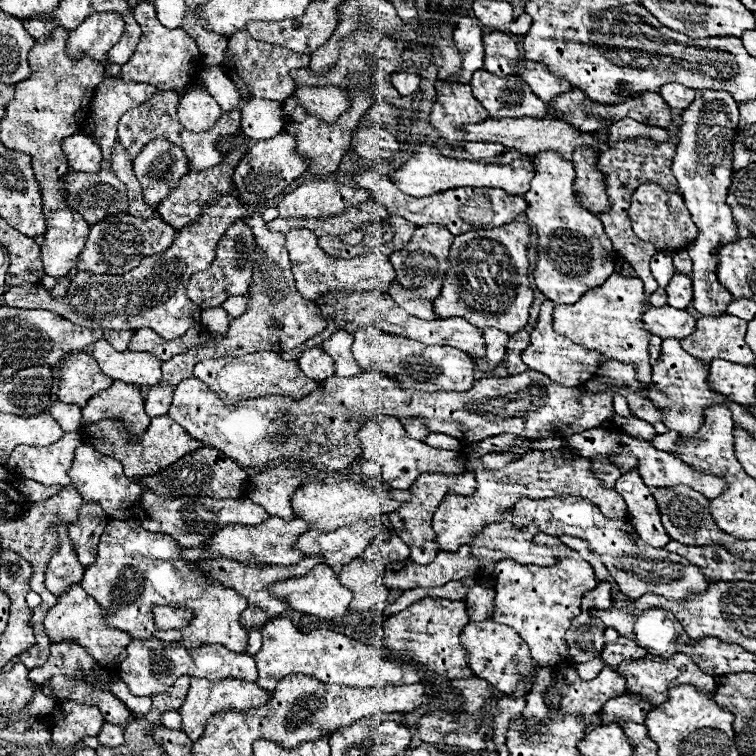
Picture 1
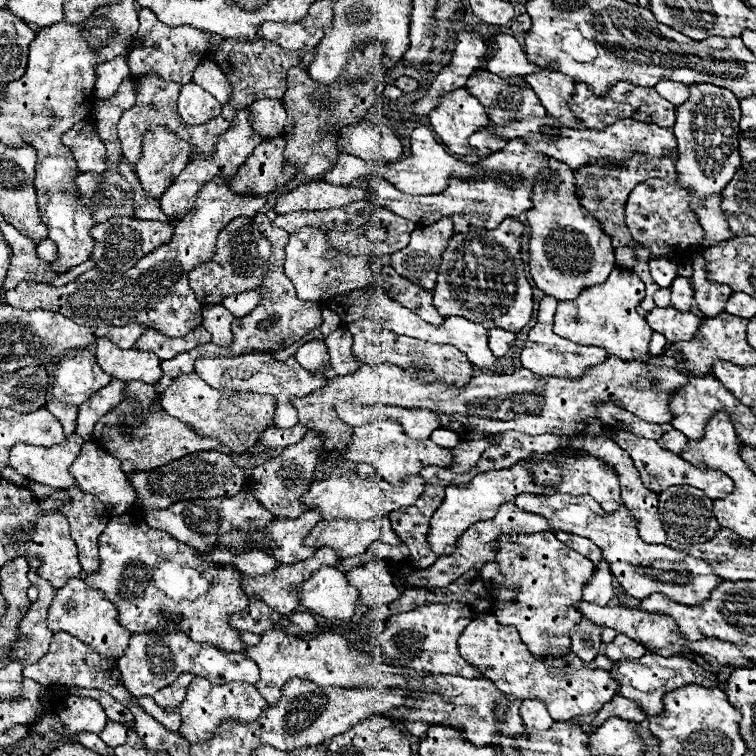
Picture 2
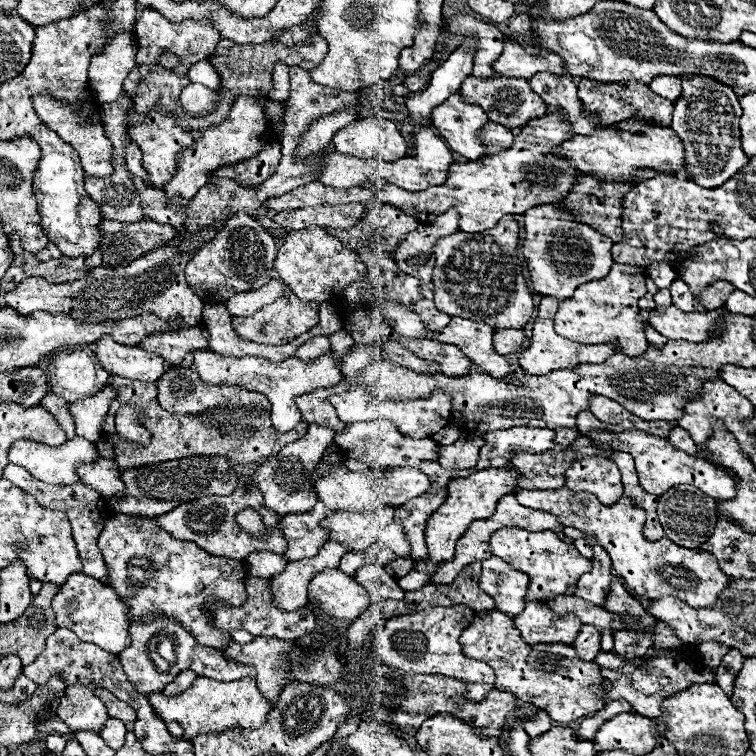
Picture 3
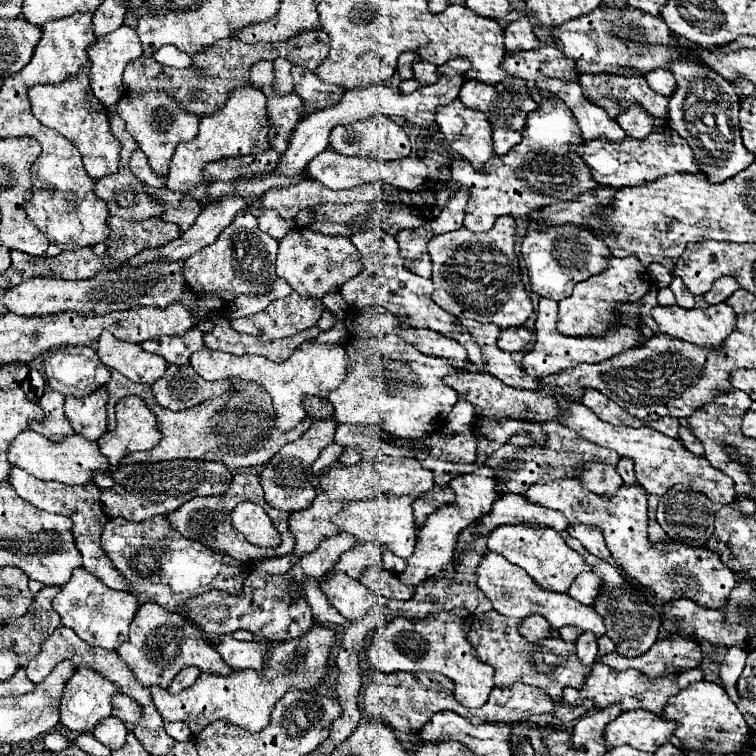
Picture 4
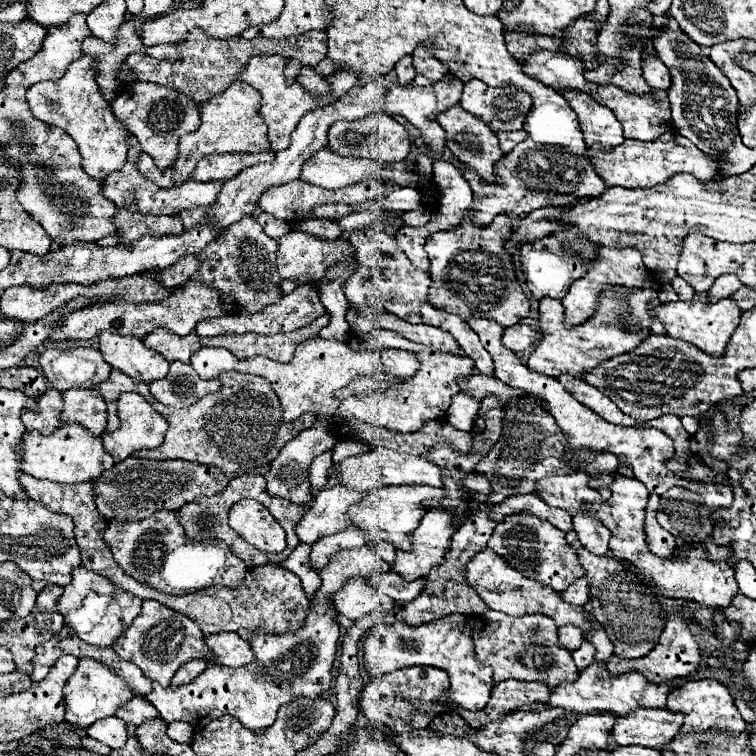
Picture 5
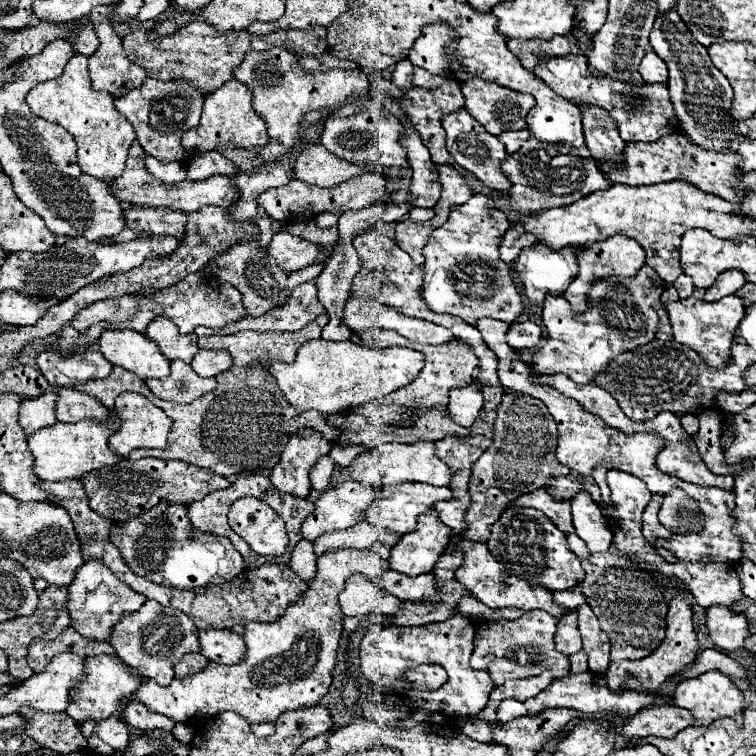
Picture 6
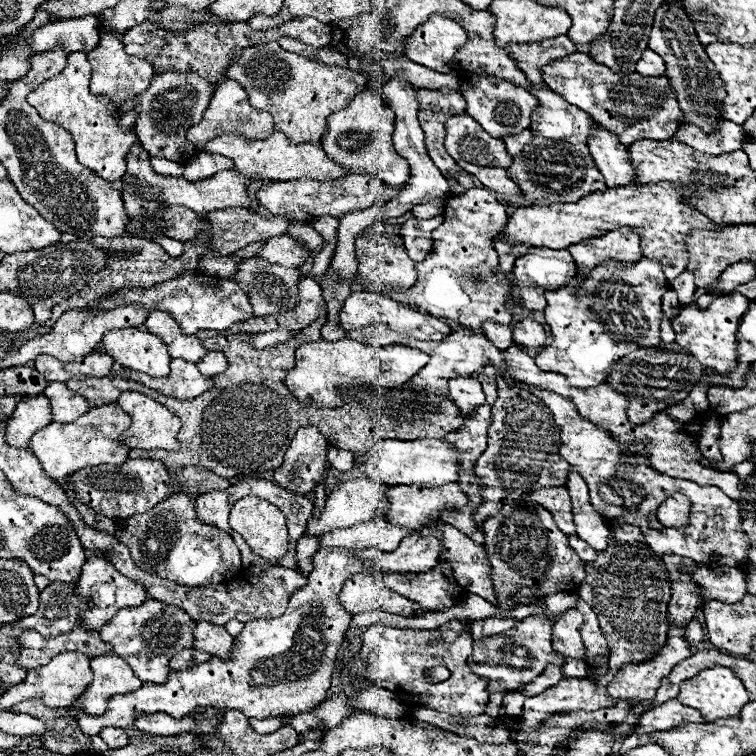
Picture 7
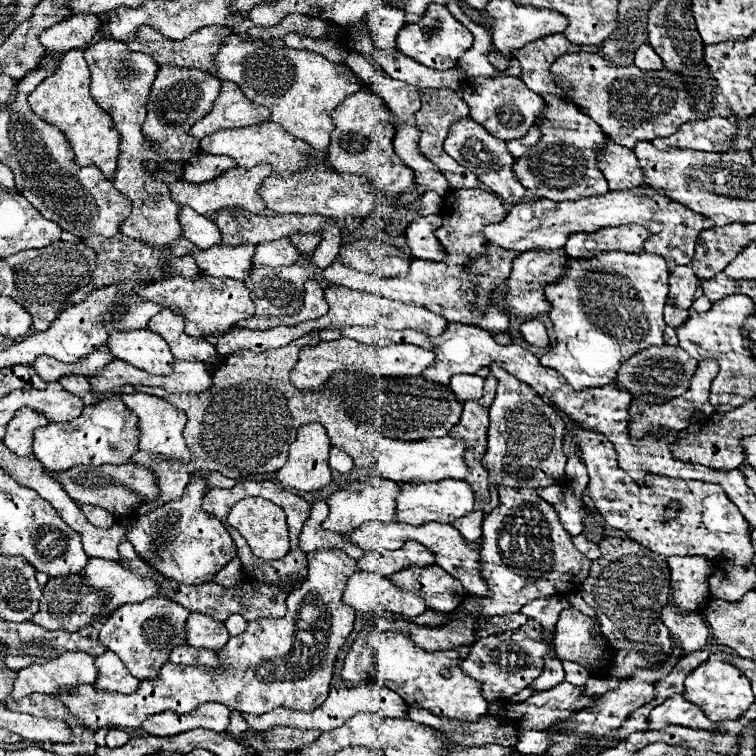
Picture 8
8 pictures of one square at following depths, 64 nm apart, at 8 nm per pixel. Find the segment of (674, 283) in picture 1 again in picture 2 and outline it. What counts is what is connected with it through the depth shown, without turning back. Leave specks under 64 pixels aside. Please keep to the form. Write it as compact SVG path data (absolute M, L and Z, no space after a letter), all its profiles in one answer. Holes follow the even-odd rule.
M678 276L678 278L672 282L670 290L672 290L672 306L676 306L678 310L688 312L690 306L692 306L692 300L694 300L694 290L690 288L688 278Z

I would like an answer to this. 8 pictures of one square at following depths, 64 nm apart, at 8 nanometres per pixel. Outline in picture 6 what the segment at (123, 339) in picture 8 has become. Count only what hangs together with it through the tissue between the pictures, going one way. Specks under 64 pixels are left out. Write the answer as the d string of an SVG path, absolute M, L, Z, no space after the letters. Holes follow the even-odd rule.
M106 330L100 336L100 352L114 364L140 378L166 378L170 360L146 334L134 330Z

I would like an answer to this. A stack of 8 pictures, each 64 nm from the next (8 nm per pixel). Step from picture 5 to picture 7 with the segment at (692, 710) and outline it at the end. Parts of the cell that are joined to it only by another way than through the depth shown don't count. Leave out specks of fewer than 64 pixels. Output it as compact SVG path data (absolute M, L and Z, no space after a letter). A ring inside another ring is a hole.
M712 666L702 670L694 678L688 678L686 682L680 684L678 698L686 706L700 710L700 714L704 714L704 722L712 722L718 718L738 718L742 706L750 702L744 682L738 676L734 676L734 672L726 666Z

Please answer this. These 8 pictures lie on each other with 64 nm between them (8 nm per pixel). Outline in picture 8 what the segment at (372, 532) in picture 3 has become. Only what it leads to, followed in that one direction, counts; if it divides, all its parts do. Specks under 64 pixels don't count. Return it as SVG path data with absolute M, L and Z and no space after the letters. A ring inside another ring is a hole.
M444 478L438 482L416 482L410 480L402 486L402 494L396 502L396 522L406 522L406 524L426 524L426 522L440 522L440 524L450 524L456 518L466 516L468 512L474 510L474 490L466 480L454 480L454 478Z

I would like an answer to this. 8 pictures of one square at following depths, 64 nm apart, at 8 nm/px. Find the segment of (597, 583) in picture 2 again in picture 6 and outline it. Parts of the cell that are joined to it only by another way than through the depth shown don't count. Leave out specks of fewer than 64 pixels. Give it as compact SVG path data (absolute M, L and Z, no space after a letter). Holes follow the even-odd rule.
M578 492L572 498L572 520L576 534L588 544L590 552L606 552L610 548L612 530L588 492ZM574 586L572 590L562 590L562 592L556 592L554 594L554 602L566 610L572 610L572 608L578 608L580 604L584 604L584 596L582 596L582 588L580 586Z

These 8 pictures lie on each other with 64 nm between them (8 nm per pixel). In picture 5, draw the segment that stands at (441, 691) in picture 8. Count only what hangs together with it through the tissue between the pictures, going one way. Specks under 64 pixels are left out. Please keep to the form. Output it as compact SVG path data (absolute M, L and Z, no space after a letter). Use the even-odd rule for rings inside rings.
M450 614L448 618L436 620L432 624L422 624L422 626L408 626L402 622L396 622L392 626L376 624L370 630L368 638L364 640L362 650L364 650L364 666L368 674L374 678L378 678L380 674L390 674L410 666L434 666L450 674L452 686L446 694L448 704L454 704L456 708L462 708L462 710L478 712L490 700L490 692L494 688L492 668L478 666L474 662L472 616L468 614Z

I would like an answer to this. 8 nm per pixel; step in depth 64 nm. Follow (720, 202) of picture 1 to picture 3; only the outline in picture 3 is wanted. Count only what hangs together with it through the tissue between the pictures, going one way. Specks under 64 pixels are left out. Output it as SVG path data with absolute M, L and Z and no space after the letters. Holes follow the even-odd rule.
M680 76L682 94L674 102L672 130L680 136L686 148L688 178L700 186L722 186L732 174L742 170L750 158L740 146L740 102L736 92L710 76ZM716 281L714 284L710 284L704 292L700 292L698 298L706 310L716 310L716 306L724 306L724 302L728 300L728 296L734 290L736 288L732 282Z

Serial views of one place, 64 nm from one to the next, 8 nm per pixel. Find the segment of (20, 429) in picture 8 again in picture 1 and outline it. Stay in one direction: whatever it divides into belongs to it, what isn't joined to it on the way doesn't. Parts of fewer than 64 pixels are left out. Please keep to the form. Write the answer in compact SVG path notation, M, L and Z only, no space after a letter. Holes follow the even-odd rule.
M54 402L50 406L50 414L52 418L56 418L56 422L62 426L64 432L76 432L80 426L80 406L76 404L64 404L64 402Z

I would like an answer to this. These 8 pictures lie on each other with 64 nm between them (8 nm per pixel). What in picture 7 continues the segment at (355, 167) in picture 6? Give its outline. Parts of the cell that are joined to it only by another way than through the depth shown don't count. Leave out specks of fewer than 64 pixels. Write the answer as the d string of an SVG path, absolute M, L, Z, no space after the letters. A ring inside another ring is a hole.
M274 130L274 132L272 132L268 138L264 138L264 140L250 140L250 138L242 136L242 134L232 134L232 132L230 132L230 134L222 134L222 136L212 138L212 140L204 146L204 150L210 152L210 154L222 154L222 156L234 160L236 170L240 170L240 172L244 172L244 174L260 174L264 180L270 180L270 178L276 178L276 180L296 180L296 178L332 180L332 178L342 178L344 174L348 174L348 172L344 172L344 168L340 168L338 164L334 164L334 162L324 154L324 150L322 150L320 144L304 144L304 142L292 144L290 138L284 136L284 134L278 132L278 130Z

